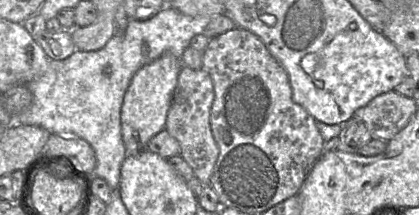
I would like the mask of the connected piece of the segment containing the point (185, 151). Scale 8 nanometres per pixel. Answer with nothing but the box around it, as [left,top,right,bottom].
[165,66,219,185]

